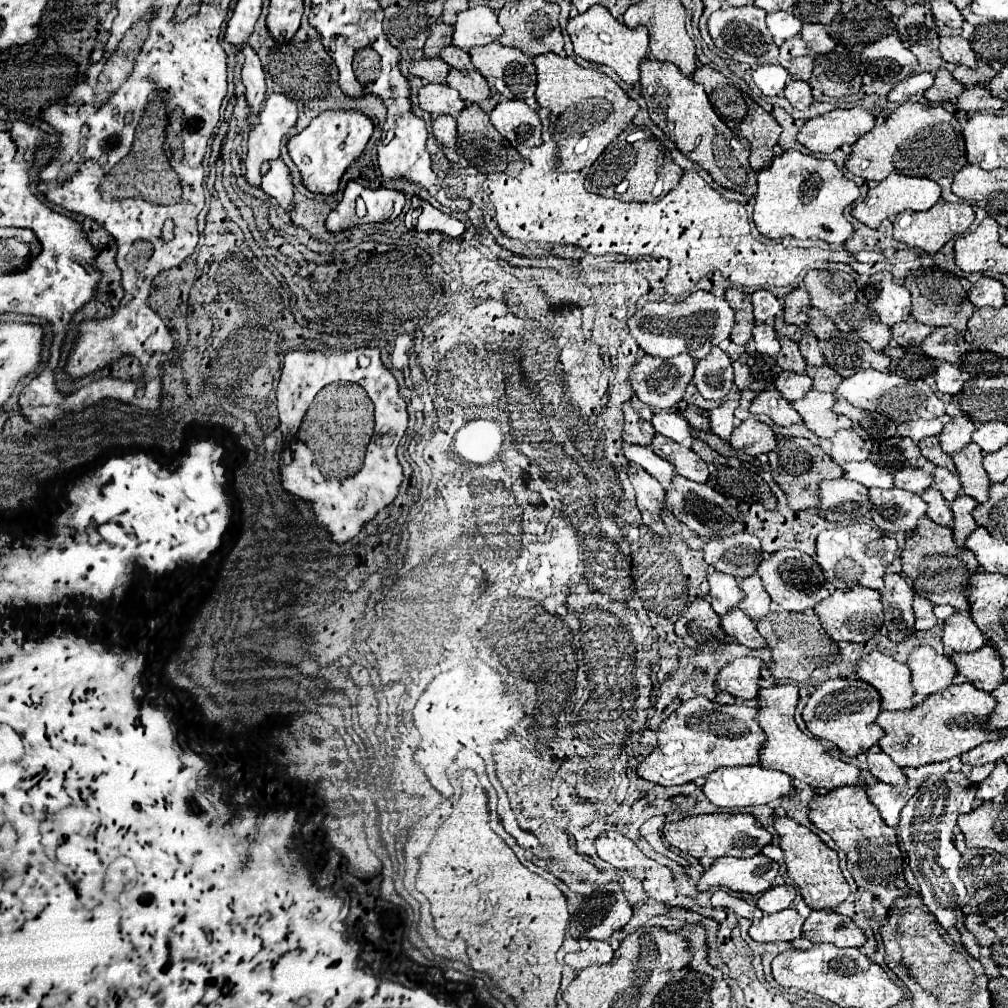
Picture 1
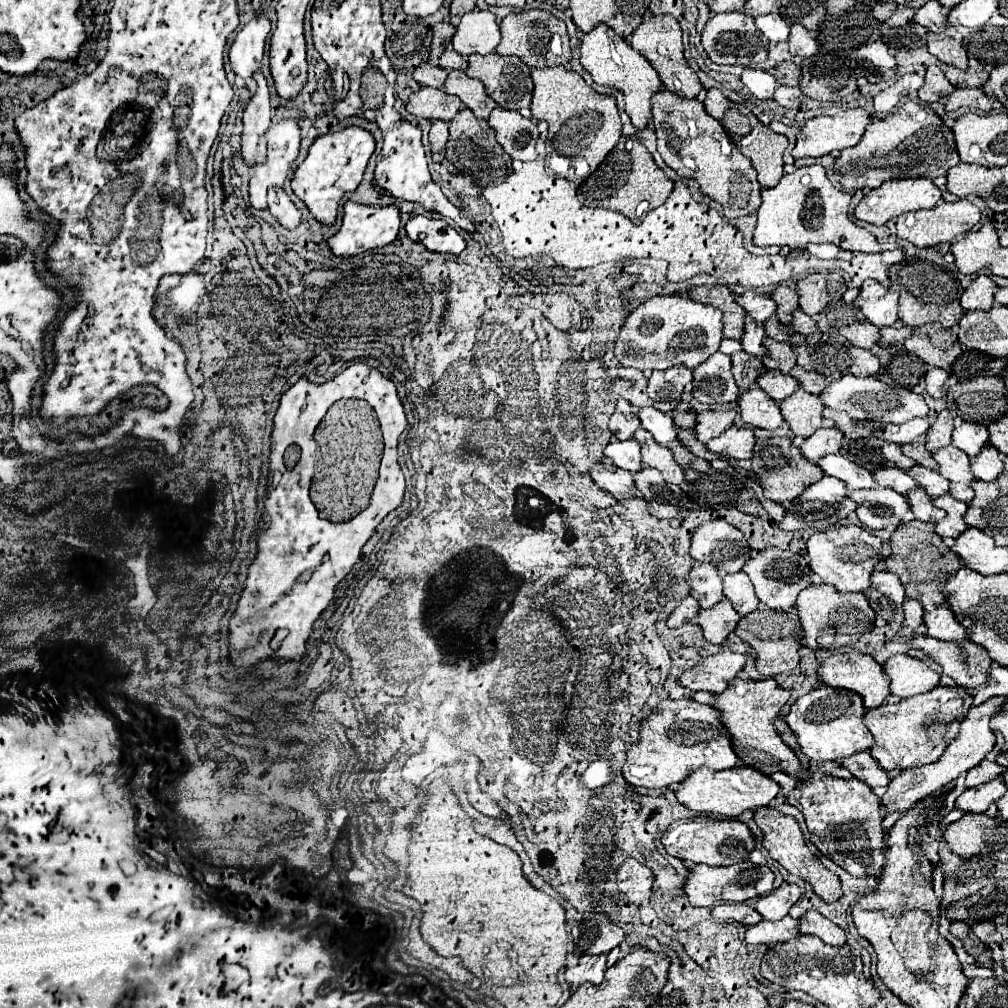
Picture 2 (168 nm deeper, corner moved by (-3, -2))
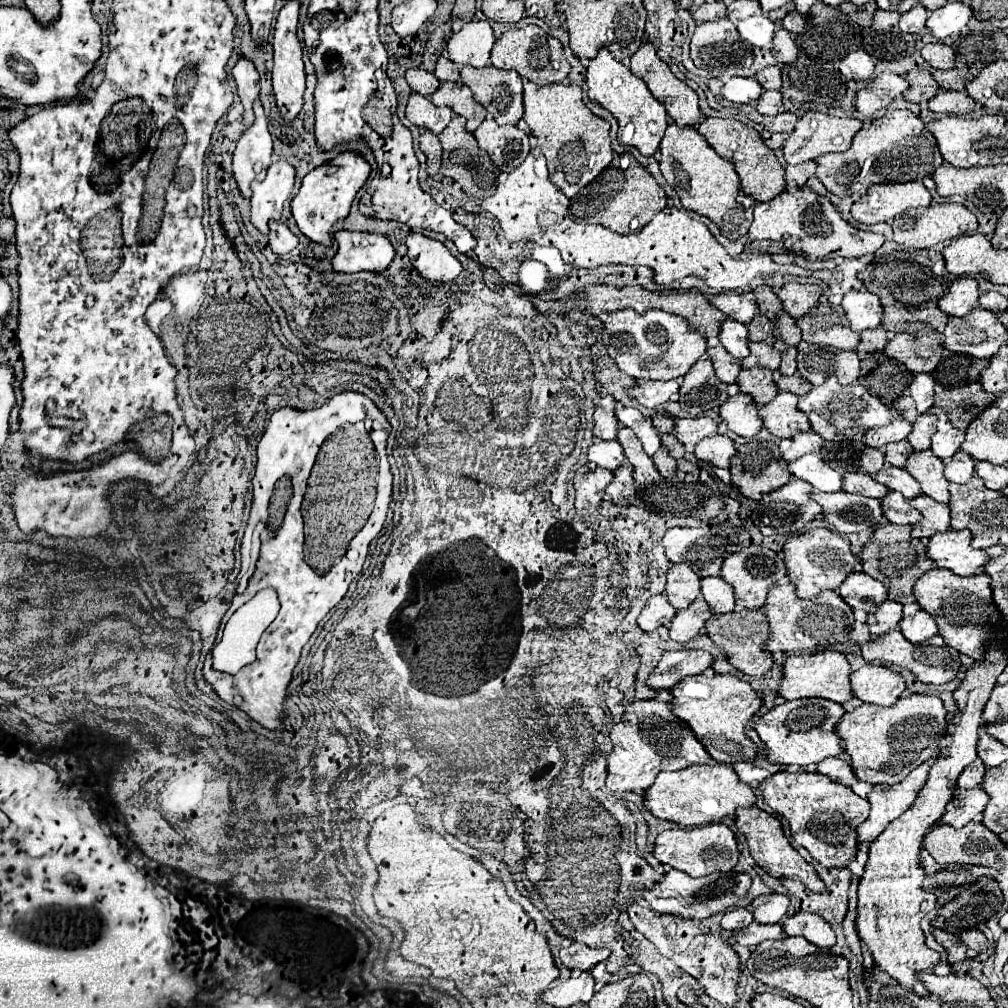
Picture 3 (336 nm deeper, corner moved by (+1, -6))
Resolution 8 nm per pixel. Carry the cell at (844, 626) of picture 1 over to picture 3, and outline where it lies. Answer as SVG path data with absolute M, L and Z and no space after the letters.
M787 578L777 582L775 588L771 588L767 602L767 620L771 624L771 638L765 646L769 652L783 652L783 654L805 654L805 652L815 652L815 650L827 650L829 646L841 644L849 640L851 626L855 622L853 608L835 592L835 590L825 590L815 598L803 600L797 598L793 582Z

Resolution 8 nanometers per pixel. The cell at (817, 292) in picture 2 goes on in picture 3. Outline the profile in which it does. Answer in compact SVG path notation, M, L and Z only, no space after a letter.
M789 282L777 292L777 296L783 302L783 308L793 318L805 316L809 308L821 298L821 294L823 294L823 288L819 284L799 284L799 282Z

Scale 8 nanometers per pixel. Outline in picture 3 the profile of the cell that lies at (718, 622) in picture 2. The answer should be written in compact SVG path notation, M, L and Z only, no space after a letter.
M695 600L689 608L679 610L669 624L669 636L681 644L705 634L705 622L713 616L705 600Z

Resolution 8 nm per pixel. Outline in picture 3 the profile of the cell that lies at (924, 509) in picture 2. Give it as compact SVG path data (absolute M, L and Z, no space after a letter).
M889 492L883 500L883 512L887 516L889 522L893 524L917 524L921 520L921 514L919 510L913 510L911 506L911 500L905 500L903 494L897 494L897 492Z

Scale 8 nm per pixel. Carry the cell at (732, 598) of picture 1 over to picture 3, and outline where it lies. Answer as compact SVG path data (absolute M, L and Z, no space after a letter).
M673 564L667 572L665 594L677 610L683 610L701 596L701 576L685 564Z

